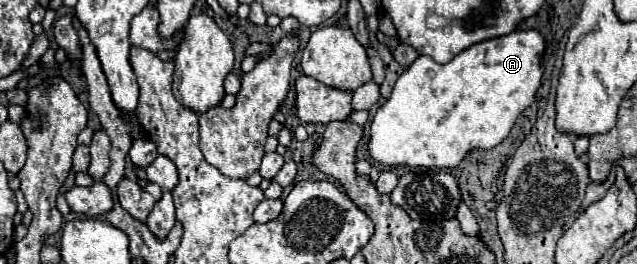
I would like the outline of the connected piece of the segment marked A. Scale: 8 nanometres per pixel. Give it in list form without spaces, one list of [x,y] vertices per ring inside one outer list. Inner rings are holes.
[[[516,30],[508,36],[474,44],[448,64],[436,64],[430,56],[418,56],[396,80],[388,100],[376,110],[370,124],[368,154],[382,166],[456,168],[474,148],[494,148],[512,130],[516,118],[532,104],[542,78],[544,38],[538,30]]]

